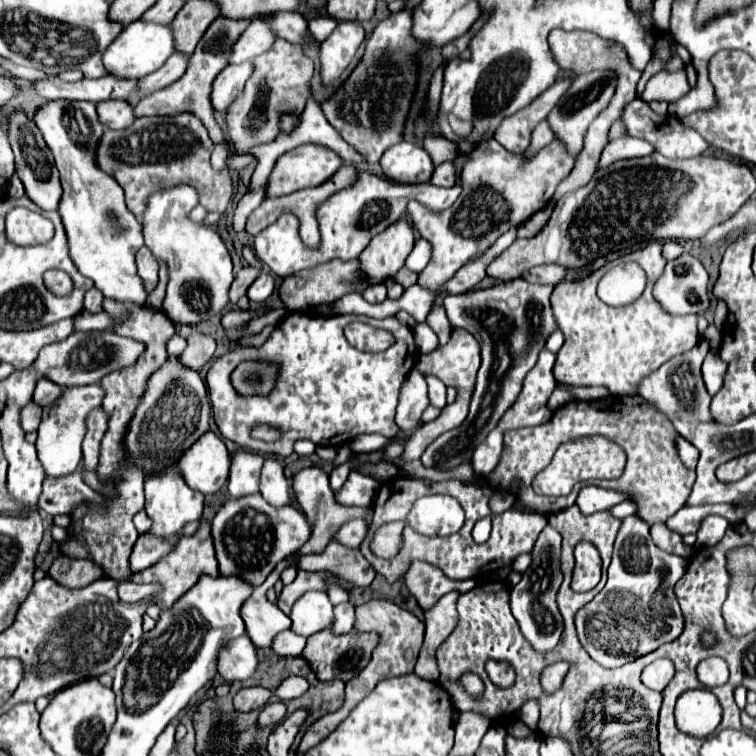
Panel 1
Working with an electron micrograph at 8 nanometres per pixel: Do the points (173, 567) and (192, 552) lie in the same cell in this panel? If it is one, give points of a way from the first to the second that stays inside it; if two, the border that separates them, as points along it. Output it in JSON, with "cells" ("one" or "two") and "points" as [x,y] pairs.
{"cells":"one","points":[[183,563]]}

